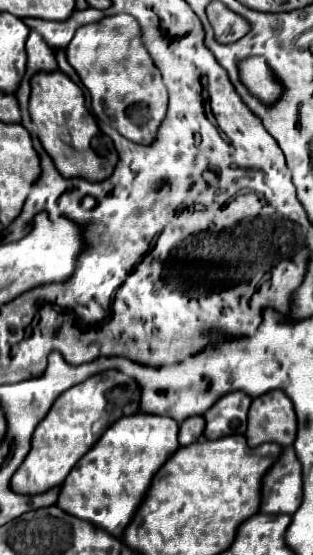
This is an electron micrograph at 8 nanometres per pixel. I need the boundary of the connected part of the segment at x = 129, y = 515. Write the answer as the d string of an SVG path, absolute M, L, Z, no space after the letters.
M148 413L122 417L78 461L76 469L70 471L60 489L58 507L122 539L146 497L152 477L178 447L178 423L170 421L170 417Z

